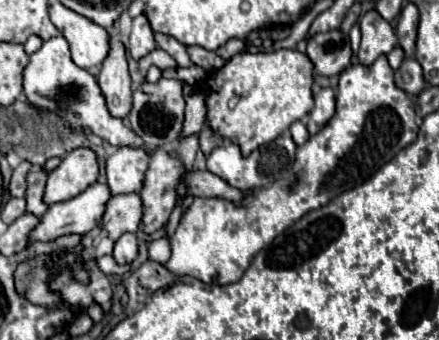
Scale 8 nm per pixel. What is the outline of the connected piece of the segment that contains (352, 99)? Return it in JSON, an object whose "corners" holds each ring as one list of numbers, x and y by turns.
{"corners":[[380,55,370,67,364,67,358,63,344,69,340,73,336,113,316,135,312,135,304,145,298,147,296,163,290,177,280,179,266,189,258,189,252,195,248,193,238,203,222,199,222,197,210,197,210,199,194,197,192,205,182,215,176,233,170,237,172,255,166,263,166,269,172,271,174,275,190,275,190,277,202,279,204,283,210,283,210,285,236,283,244,275,244,271,250,267,254,255,262,247,268,247,282,231,286,231,286,227,292,227,306,213,310,213,312,209,324,207,334,197,342,195,344,191,350,191,362,185,384,163,388,163,400,149,410,145,418,135,418,125,414,119,416,119,414,103,402,89,394,85,394,71,386,55]]}

